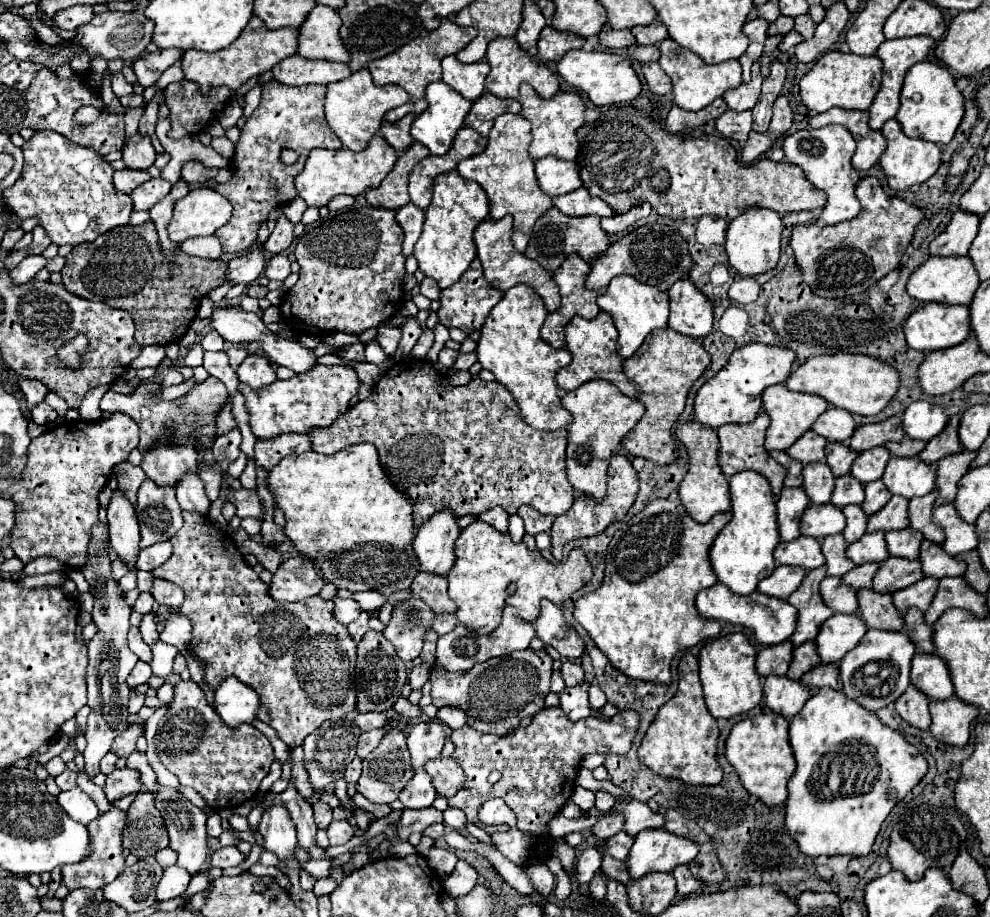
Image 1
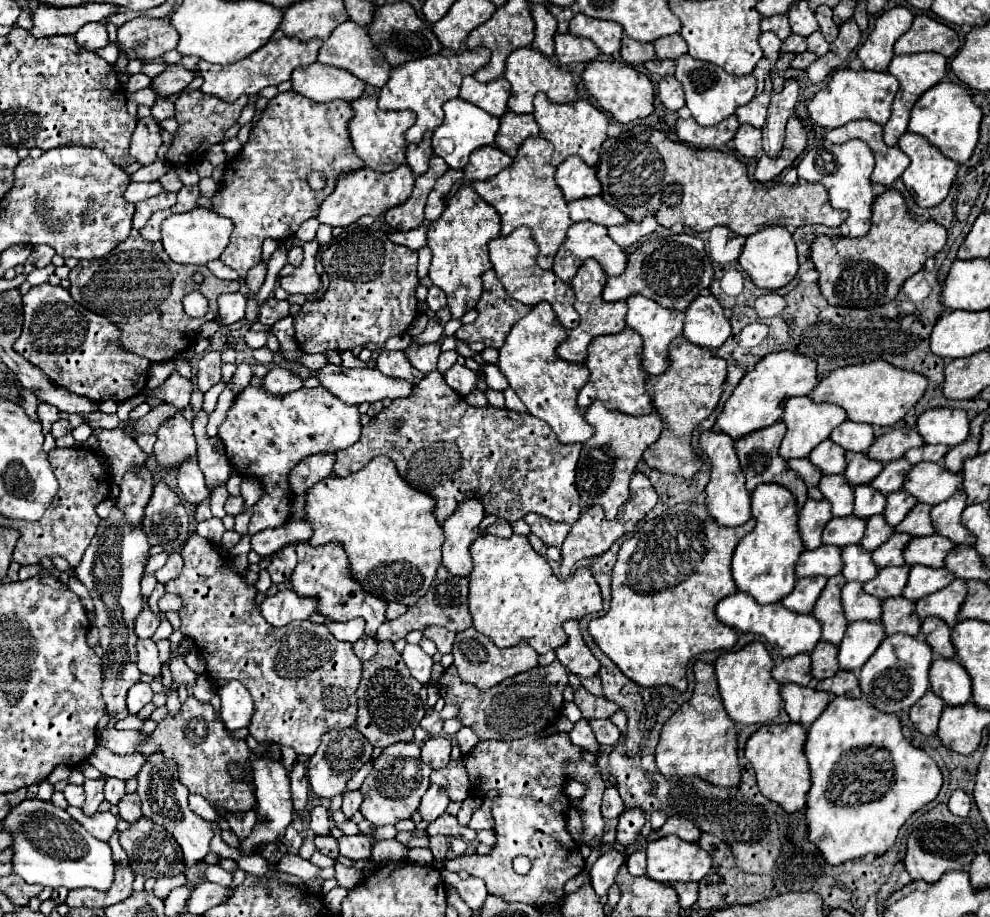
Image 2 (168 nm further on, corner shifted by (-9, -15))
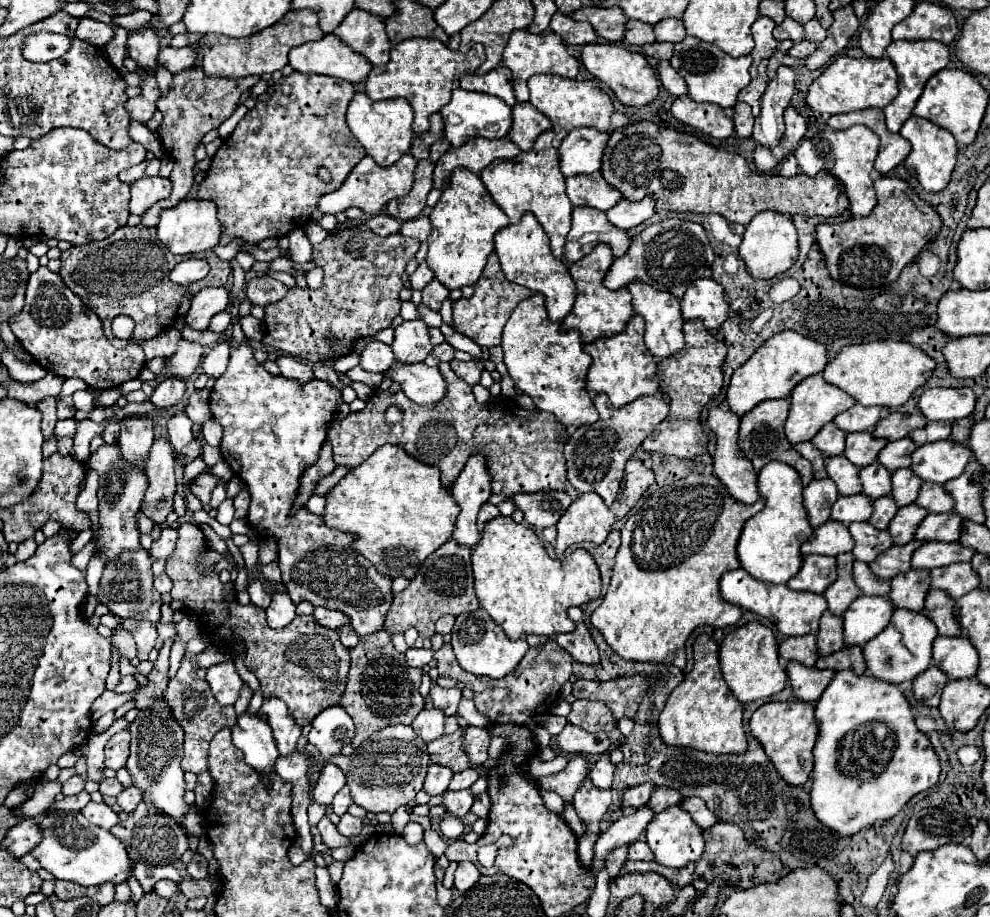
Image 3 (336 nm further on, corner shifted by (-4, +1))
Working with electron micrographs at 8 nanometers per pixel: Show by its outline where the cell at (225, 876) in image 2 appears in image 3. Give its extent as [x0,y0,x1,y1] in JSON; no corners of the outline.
[188,854,208,880]

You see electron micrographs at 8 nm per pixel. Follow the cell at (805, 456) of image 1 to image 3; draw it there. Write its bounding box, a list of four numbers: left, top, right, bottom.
[812,422,846,456]

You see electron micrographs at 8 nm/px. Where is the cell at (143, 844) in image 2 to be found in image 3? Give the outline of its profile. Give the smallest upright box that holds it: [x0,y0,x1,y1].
[110,802,188,866]

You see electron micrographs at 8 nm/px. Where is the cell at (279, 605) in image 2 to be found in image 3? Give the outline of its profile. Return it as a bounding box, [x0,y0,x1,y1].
[266,592,296,628]

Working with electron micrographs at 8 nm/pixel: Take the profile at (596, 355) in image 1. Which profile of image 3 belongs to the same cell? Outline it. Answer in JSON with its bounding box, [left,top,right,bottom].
[584,315,658,408]

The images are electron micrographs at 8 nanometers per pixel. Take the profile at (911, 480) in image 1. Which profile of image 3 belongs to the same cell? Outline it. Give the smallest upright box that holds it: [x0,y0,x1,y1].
[910,440,972,484]

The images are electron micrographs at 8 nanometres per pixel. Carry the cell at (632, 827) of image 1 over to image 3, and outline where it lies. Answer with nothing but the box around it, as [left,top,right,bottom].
[680,798,718,830]

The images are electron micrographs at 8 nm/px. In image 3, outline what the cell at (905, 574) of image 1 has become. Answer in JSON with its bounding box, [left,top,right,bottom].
[912,542,974,570]

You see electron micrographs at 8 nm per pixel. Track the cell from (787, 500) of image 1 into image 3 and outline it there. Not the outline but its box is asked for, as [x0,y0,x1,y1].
[804,478,836,528]

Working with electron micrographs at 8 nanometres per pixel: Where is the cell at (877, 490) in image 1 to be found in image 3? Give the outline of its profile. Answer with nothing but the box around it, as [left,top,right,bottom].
[890,468,922,508]

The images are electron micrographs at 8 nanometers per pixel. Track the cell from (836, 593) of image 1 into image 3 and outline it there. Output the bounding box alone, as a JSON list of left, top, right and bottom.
[852,562,890,598]

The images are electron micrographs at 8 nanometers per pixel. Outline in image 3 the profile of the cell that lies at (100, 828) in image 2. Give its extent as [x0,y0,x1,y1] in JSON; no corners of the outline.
[82,802,118,830]

